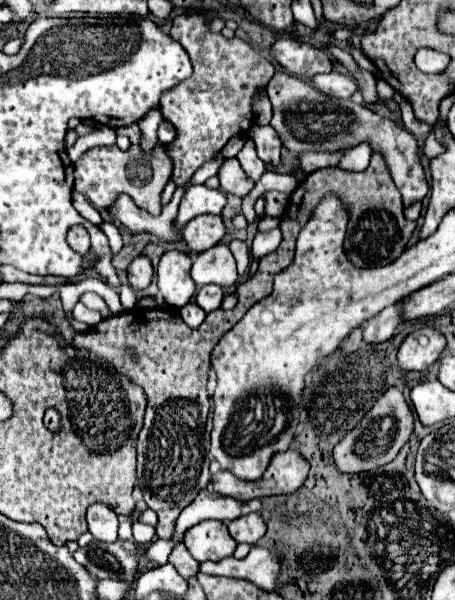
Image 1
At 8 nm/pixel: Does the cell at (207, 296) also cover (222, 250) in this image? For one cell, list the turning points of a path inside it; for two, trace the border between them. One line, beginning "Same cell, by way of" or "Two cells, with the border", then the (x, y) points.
Two cells, with the border (197, 288), (202, 288), (207, 284), (216, 284), (217, 286), (220, 286), (222, 289), (226, 291)

